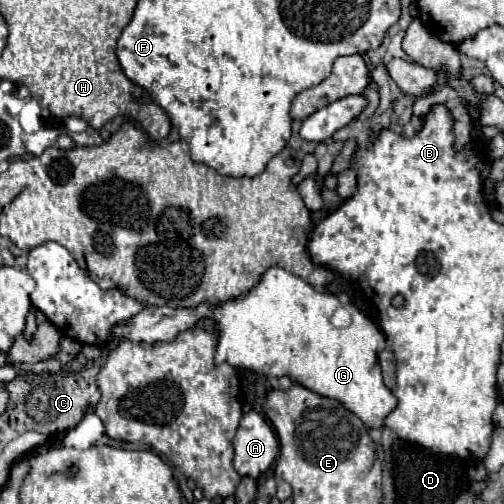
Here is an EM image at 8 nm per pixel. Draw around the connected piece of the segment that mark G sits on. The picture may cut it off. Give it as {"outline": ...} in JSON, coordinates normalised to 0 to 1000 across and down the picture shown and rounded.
{"outline":[[[540,528],[484,587],[448,595],[433,607],[421,607],[417,599],[401,599],[385,611],[294,607],[266,627],[254,647],[226,651],[214,690],[226,690],[230,671],[262,679],[337,679],[369,655],[397,651],[405,635],[421,635],[425,659],[433,663],[429,722],[452,718],[472,734],[500,734],[528,750],[571,746],[583,762],[671,794],[702,817],[726,849],[754,849],[786,806],[782,782],[758,758],[750,722],[750,702],[762,694],[766,671],[748,641],[698,603],[687,603],[698,623],[694,647],[659,647],[655,627],[675,607],[679,603],[663,583],[615,567],[563,532]]]}

